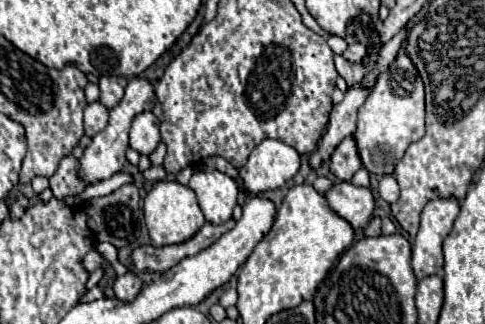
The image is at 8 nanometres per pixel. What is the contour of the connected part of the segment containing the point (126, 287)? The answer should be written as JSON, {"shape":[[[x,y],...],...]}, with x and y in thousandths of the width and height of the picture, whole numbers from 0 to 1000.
{"shape":[[[272,836],[256,843],[252,855],[243,855],[235,867],[235,880],[231,880],[235,910],[247,917],[252,929],[272,929],[272,917],[280,917],[289,886],[293,886],[293,855],[285,843],[272,843]]]}

